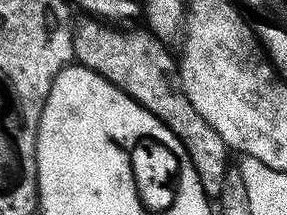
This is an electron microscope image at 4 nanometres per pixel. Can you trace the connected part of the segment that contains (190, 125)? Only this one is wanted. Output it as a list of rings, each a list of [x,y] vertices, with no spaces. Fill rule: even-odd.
[[[88,16],[85,19],[85,22],[77,21],[72,31],[73,59],[79,65],[98,72],[98,76],[110,80],[110,84],[114,84],[122,92],[126,92],[126,96],[130,96],[135,102],[142,104],[142,108],[146,108],[154,117],[162,120],[162,124],[166,124],[166,128],[170,128],[170,132],[174,132],[174,136],[178,136],[182,148],[188,153],[188,159],[194,164],[194,168],[202,180],[202,188],[210,196],[219,195],[224,171],[230,166],[230,162],[227,162],[230,151],[228,145],[222,140],[222,136],[218,136],[218,132],[214,132],[214,128],[210,128],[210,124],[206,124],[206,120],[202,120],[201,114],[194,109],[194,104],[190,104],[190,100],[186,100],[184,91],[180,89],[177,79],[174,77],[173,51],[171,54],[168,51],[169,47],[147,28],[124,30],[128,28],[109,24],[95,16]]]

